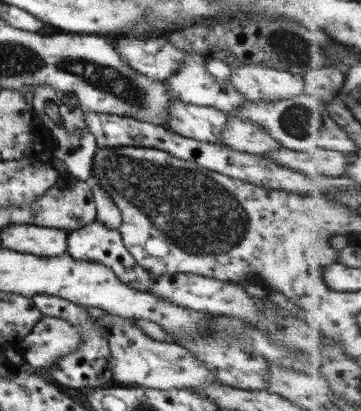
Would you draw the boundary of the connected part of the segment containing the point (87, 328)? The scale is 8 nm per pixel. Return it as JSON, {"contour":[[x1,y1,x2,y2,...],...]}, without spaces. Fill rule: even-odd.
{"contour":[[38,293,38,295,32,296,31,300,41,316,66,320,72,328,76,328,80,332,80,345,74,349,74,352,66,356,60,356,60,359,48,369,50,370,50,376,56,382,60,382,60,384,70,388,84,388,84,386,99,388,113,384,113,381,110,380,111,370,108,363,110,351,108,344,100,337,100,331,98,331,94,319,90,318,80,306,56,296]]}

